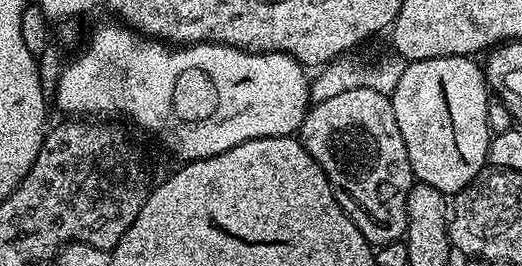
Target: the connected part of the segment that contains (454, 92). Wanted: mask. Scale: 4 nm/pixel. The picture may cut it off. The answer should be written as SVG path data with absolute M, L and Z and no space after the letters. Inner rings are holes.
M446 56L445 58L429 58L428 60L412 60L404 67L401 74L401 82L389 94L393 114L397 118L397 126L401 129L401 138L405 138L405 150L409 154L409 166L411 173L415 175L416 181L420 184L428 184L444 194L454 194L463 188L468 188L479 179L487 164L487 147L493 135L490 126L487 125L487 101L489 99L489 89L487 87L487 77L484 69L475 65L476 61L470 56Z

